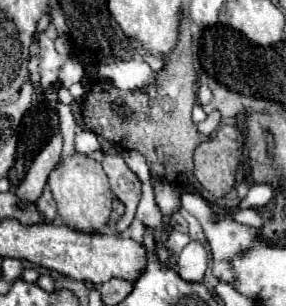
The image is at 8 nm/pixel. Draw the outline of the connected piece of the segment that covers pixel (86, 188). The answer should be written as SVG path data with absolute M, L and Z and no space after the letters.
M72 153L50 171L46 185L52 191L52 197L58 205L58 215L64 225L74 227L78 231L94 231L108 223L114 193L110 189L108 175L104 173L100 161L94 161L84 153Z

